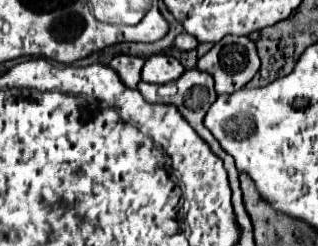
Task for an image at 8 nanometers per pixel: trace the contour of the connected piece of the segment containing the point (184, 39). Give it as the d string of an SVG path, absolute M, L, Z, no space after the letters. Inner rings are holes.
M181 33L175 37L175 47L181 49L181 51L189 51L189 49L195 49L199 43L195 37L189 37L189 33Z

